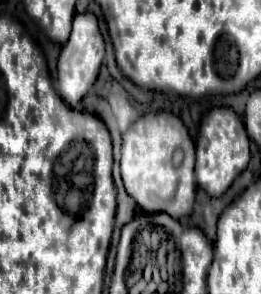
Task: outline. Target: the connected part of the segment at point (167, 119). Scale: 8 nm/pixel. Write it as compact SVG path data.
M146 113L122 135L120 171L126 191L136 199L136 203L144 211L164 211L174 219L192 213L196 193L194 141L180 117L176 117L174 113Z

